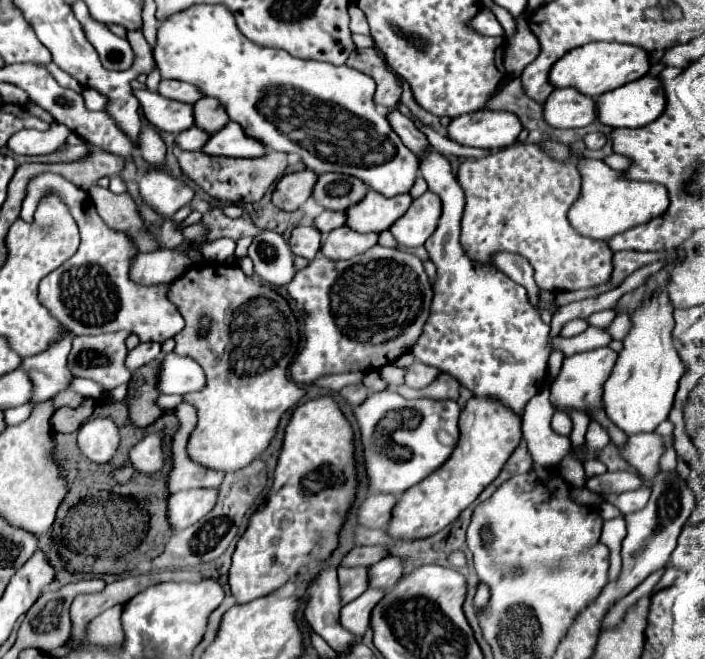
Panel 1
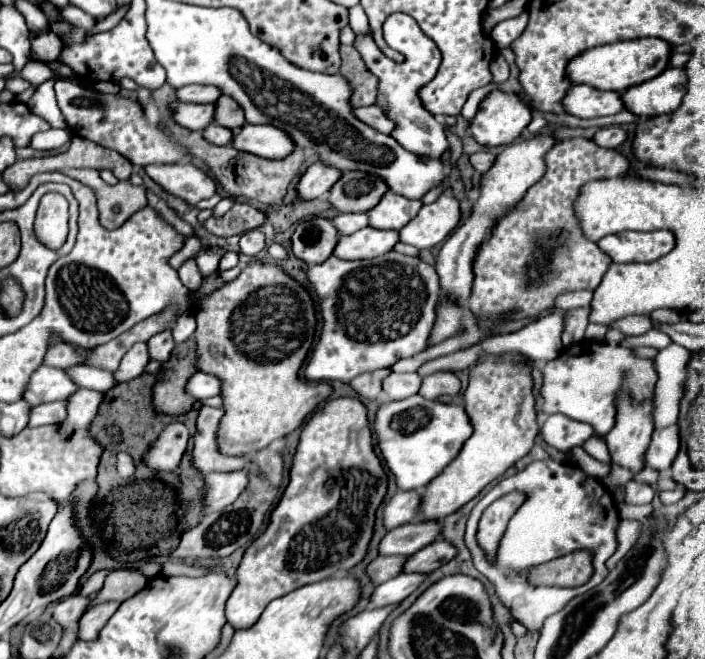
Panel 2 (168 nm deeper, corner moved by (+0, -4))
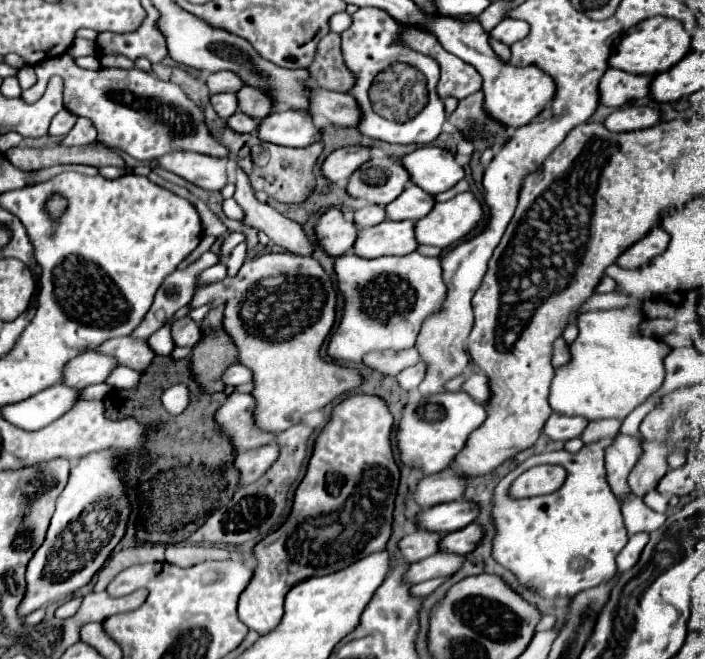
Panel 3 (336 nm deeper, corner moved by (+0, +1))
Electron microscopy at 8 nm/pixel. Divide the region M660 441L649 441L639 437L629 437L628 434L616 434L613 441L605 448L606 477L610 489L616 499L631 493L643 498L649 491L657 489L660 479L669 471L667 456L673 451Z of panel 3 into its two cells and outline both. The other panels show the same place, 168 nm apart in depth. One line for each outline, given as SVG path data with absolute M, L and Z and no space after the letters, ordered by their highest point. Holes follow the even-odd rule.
M616 434L613 441L605 448L606 477L616 499L631 493L627 483L628 475L636 467L643 453L642 438L629 437L628 434Z
M642 439L643 453L628 475L631 494L643 498L649 491L657 489L660 479L669 471L667 456L674 450L660 441Z

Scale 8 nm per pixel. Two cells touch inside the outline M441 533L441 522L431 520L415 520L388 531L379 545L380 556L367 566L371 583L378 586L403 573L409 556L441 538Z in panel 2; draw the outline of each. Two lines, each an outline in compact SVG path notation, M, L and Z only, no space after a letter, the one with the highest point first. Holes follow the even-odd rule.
M439 521L405 523L388 531L379 545L379 555L412 555L423 547L441 538L442 524Z
M409 555L379 556L367 566L367 574L371 583L378 586L387 579L392 579L403 573Z

